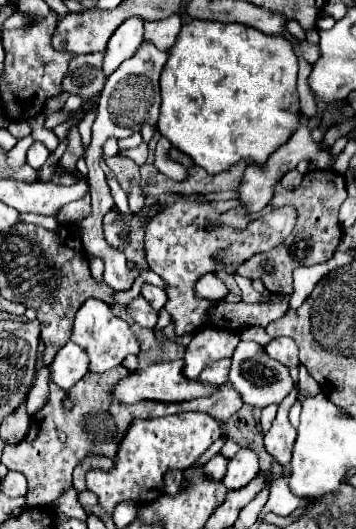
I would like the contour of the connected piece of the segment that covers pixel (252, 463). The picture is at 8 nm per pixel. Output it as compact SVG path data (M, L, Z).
M241 448L237 456L229 460L227 474L223 476L221 482L227 490L239 490L257 476L257 470L259 470L257 454L251 448Z

